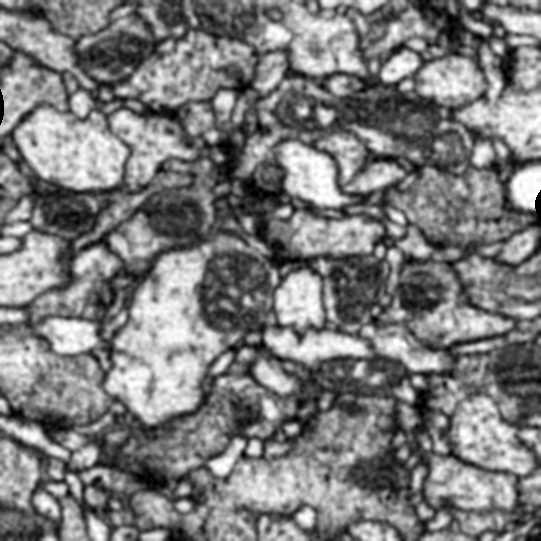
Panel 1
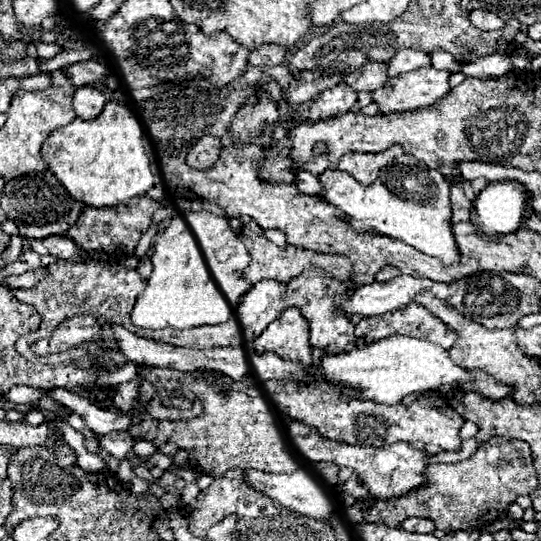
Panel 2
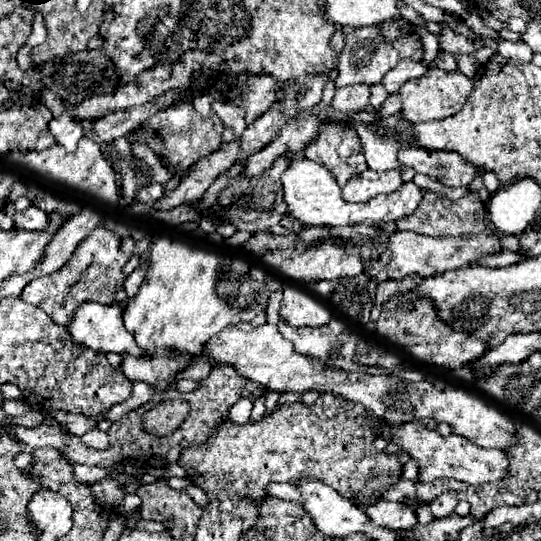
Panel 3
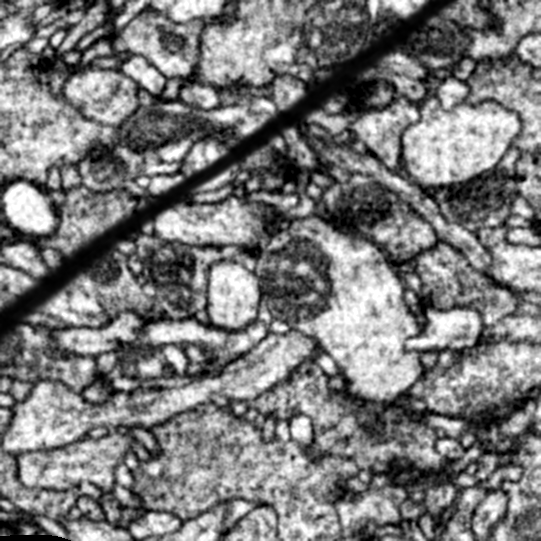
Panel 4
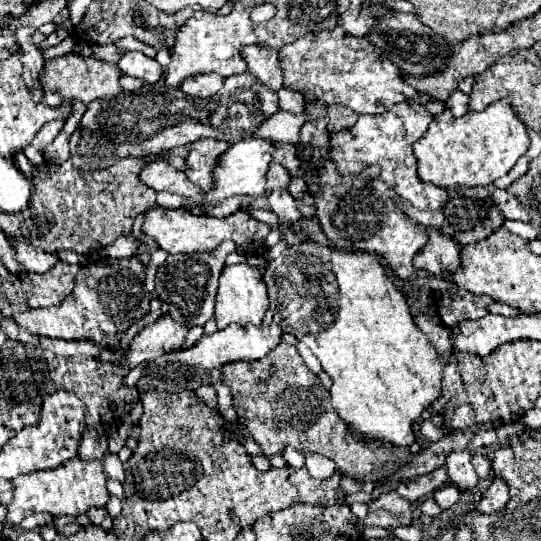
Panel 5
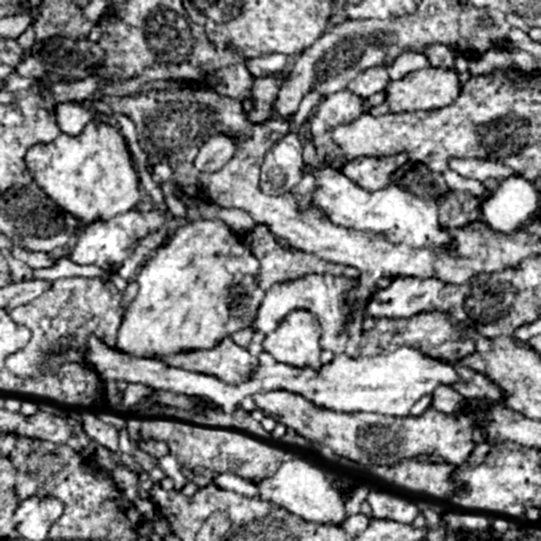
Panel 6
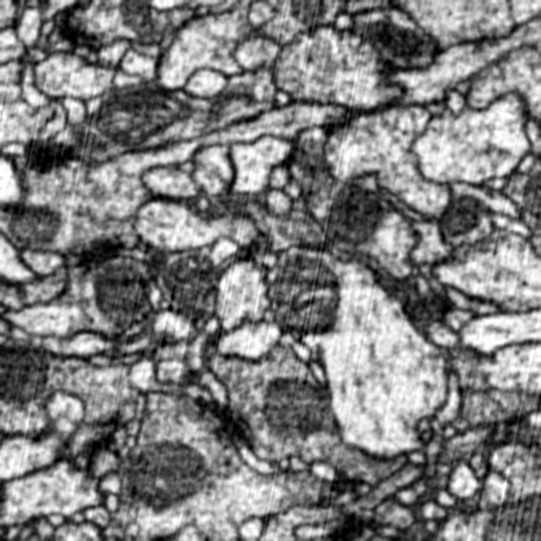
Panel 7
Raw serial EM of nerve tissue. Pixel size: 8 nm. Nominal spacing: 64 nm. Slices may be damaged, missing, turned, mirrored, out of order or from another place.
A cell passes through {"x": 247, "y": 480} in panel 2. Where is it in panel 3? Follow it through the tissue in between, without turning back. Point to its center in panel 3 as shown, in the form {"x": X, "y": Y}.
{"x": 335, "y": 517}

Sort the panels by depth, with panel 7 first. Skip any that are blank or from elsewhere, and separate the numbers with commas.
7, 5, 1, 4, 3, 6, 2

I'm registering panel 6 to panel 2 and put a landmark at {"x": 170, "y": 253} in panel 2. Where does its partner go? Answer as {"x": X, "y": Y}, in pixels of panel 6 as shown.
{"x": 157, "y": 271}

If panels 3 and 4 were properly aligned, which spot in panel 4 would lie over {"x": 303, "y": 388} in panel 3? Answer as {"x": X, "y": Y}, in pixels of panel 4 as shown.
{"x": 239, "y": 397}

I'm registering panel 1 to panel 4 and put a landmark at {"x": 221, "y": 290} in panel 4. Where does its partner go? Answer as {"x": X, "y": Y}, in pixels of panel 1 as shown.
{"x": 310, "y": 302}

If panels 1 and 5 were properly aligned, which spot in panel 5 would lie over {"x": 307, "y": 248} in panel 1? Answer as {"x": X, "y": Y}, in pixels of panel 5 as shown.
{"x": 233, "y": 248}

